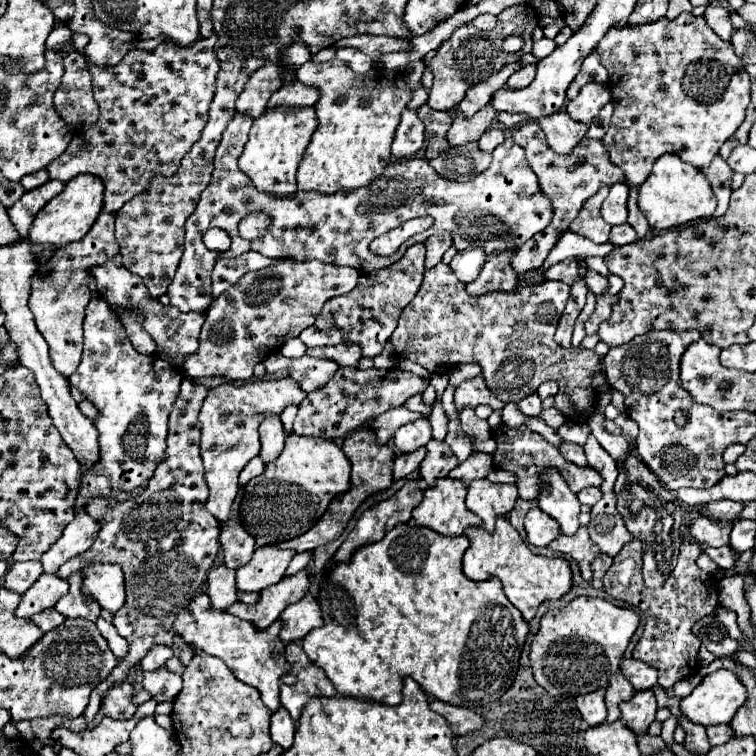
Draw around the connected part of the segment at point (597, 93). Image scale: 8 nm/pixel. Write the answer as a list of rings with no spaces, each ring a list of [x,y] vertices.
[[[590,82],[582,86],[580,94],[568,102],[566,110],[570,116],[578,122],[590,124],[592,118],[612,100],[610,96],[610,84],[608,82]]]

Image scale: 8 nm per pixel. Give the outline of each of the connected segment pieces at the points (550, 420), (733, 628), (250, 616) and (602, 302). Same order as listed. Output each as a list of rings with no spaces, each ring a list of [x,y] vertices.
[[[552,406],[552,408],[546,408],[546,410],[540,414],[540,418],[542,418],[548,426],[552,426],[554,430],[560,428],[560,426],[566,422],[566,416],[564,416],[558,408],[554,408],[554,406]]]
[[[718,606],[714,611],[714,614],[718,622],[726,626],[726,630],[730,632],[730,636],[732,636],[734,640],[742,640],[742,630],[738,628],[737,615],[735,612]]]
[[[300,570],[298,574],[280,580],[278,584],[266,588],[260,594],[260,600],[256,604],[244,604],[236,602],[228,608],[230,614],[252,622],[260,630],[270,626],[274,620],[278,620],[280,612],[302,598],[302,594],[308,590],[308,570]]]
[[[598,296],[596,300],[596,310],[594,314],[590,316],[590,320],[586,322],[586,334],[596,334],[598,332],[598,326],[606,320],[610,320],[612,316],[612,304],[616,302],[618,298],[616,296]]]

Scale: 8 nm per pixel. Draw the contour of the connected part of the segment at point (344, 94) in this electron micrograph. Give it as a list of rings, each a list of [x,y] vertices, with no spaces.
[[[308,60],[296,70],[296,78],[320,92],[320,98],[314,104],[318,128],[314,130],[306,156],[296,172],[298,190],[318,190],[330,194],[368,186],[390,162],[394,130],[402,110],[412,98],[406,72],[374,66],[364,76],[356,76],[356,72],[340,60],[322,64]]]

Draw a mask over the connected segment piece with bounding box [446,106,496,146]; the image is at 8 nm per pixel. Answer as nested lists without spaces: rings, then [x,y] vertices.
[[[490,106],[482,108],[472,118],[456,116],[450,130],[448,130],[448,136],[446,136],[448,144],[450,146],[462,146],[462,144],[478,140],[482,136],[482,132],[486,132],[492,126],[494,116],[496,116],[496,110],[490,108]]]

